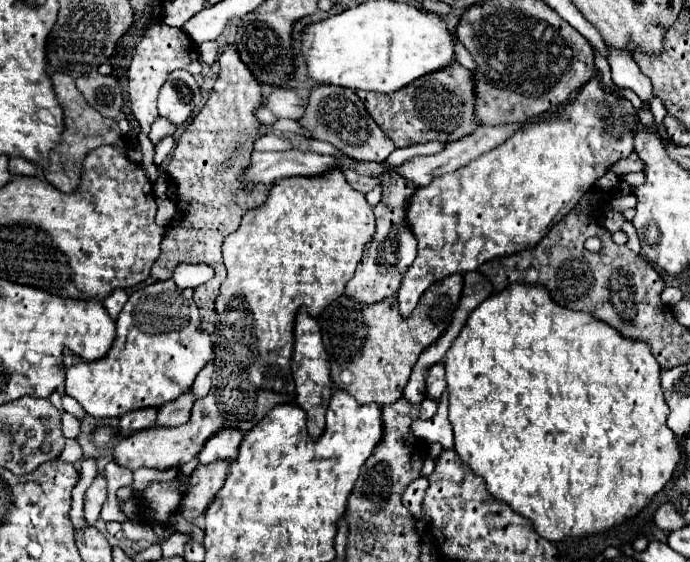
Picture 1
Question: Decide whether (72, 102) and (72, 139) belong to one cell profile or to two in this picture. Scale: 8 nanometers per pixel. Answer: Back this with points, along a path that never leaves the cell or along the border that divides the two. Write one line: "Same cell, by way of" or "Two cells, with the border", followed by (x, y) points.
Same cell, by way of (78, 122)

